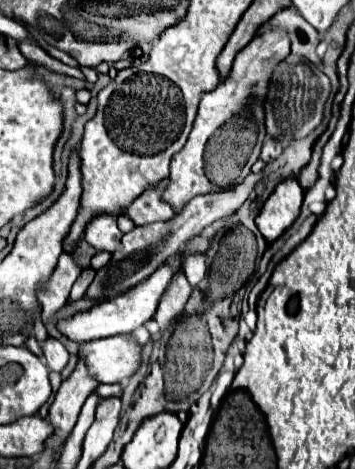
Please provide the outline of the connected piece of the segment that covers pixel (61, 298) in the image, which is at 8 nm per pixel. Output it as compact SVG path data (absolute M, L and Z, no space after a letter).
M69 251L61 253L59 263L53 269L51 277L37 287L37 299L43 305L43 323L51 319L67 303L71 287L81 273L83 273L83 267L79 265L77 257Z

